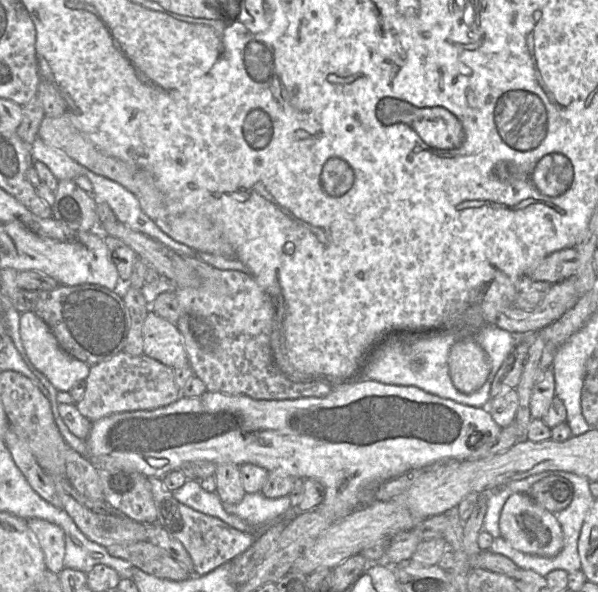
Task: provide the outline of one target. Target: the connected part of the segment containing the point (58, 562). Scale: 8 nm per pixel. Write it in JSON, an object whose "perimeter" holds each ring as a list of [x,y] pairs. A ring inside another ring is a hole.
{"perimeter":[[[30,518],[26,523],[43,551],[46,569],[59,575],[64,568],[65,554],[65,535],[62,528],[38,518]]]}

